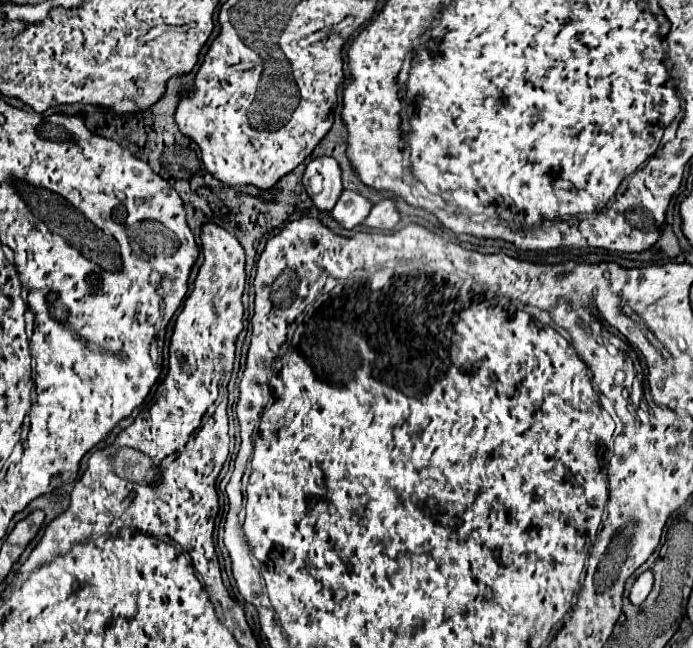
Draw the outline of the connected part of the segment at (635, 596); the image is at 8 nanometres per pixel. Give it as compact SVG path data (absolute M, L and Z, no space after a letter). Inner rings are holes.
M652 571L642 573L642 575L636 579L636 583L632 585L632 589L630 589L630 603L632 603L632 605L642 605L644 599L648 597L648 593L652 591L652 583L654 583Z

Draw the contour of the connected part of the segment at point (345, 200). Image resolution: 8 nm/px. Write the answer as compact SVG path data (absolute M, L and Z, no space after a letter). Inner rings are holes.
M342 191L334 209L330 211L330 215L342 229L354 229L356 225L360 225L366 219L366 215L370 213L370 207L372 207L372 203L366 197L362 197L360 193Z

